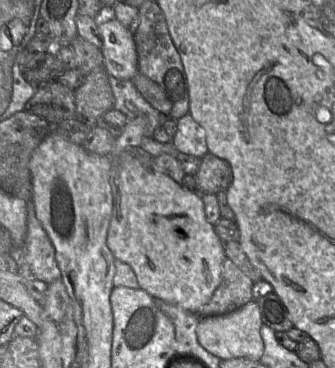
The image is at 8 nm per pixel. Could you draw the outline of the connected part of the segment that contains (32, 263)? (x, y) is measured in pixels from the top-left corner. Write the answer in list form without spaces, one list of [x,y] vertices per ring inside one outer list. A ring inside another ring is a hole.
[[[33,201],[27,203],[27,235],[22,246],[23,261],[27,263],[33,276],[47,284],[61,279],[61,271],[55,258],[55,249],[41,223],[35,214]]]

